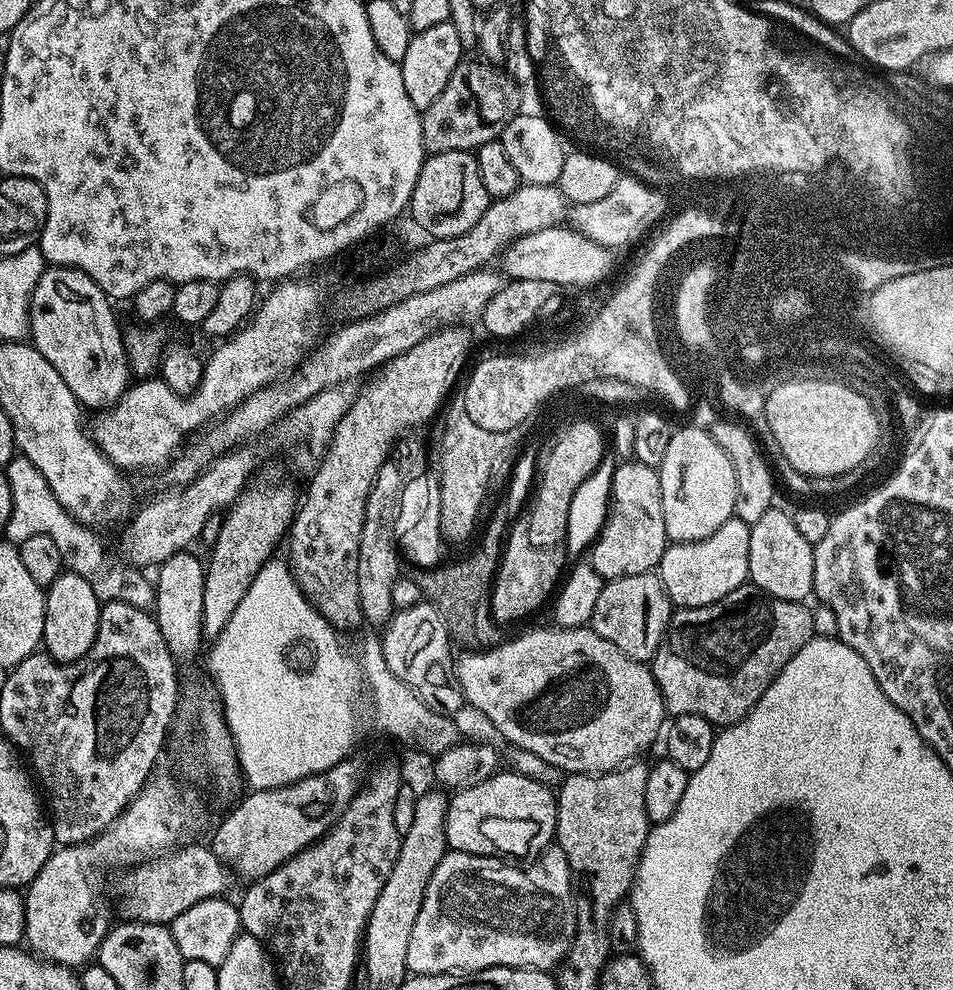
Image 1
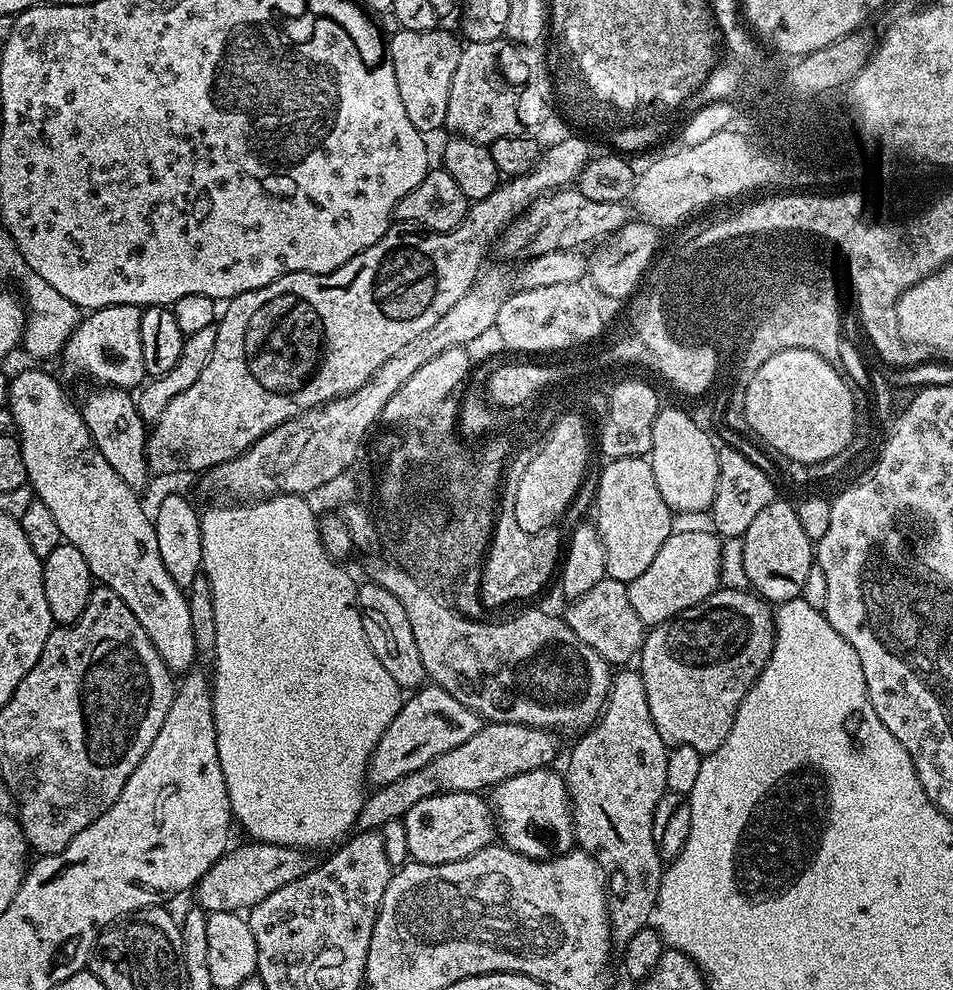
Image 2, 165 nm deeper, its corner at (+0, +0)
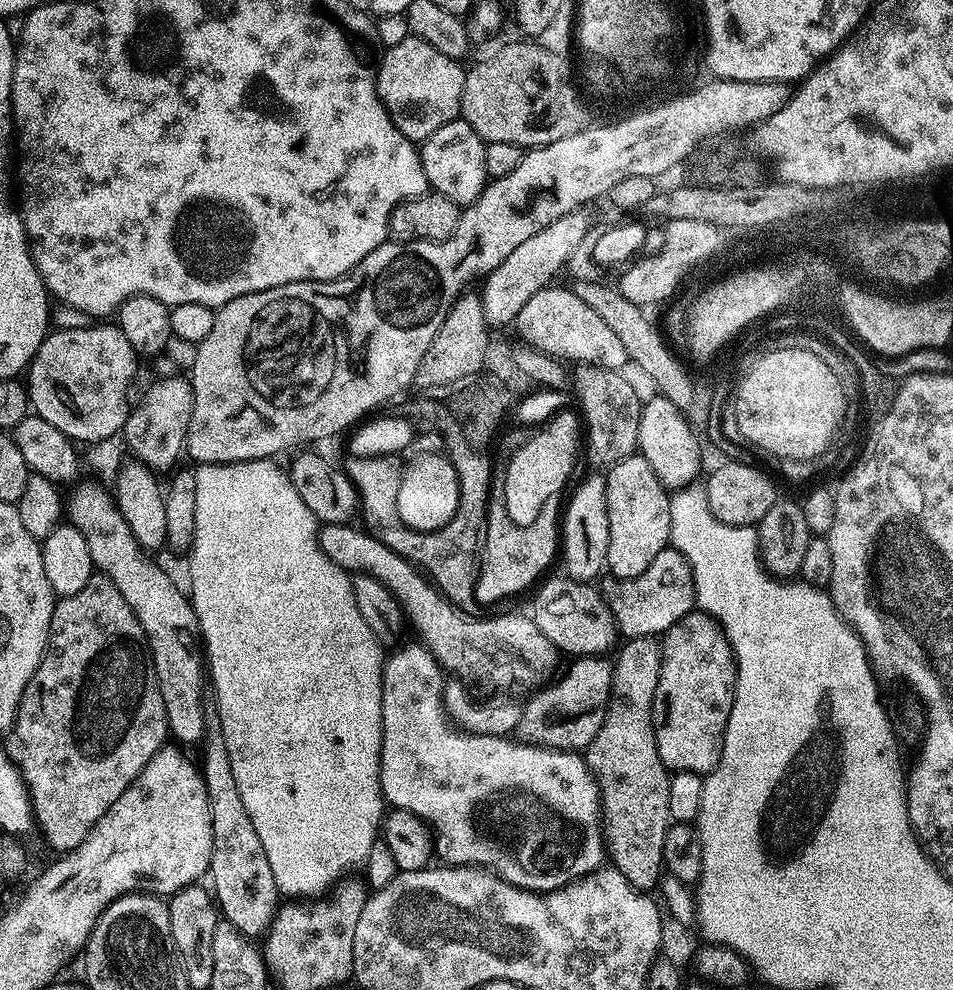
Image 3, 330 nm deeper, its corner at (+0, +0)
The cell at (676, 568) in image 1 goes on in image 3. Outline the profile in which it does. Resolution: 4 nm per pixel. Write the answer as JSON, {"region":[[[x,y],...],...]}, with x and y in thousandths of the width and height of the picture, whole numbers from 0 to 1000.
{"region":[[[704,552],[697,554],[695,560],[690,560],[690,564],[686,564],[686,568],[682,568],[682,572],[678,572],[678,576],[674,576],[674,580],[669,580],[669,584],[661,584],[660,586],[638,584],[638,587],[632,590],[632,601],[637,606],[638,614],[646,626],[650,641],[655,644],[664,642],[692,643],[700,638],[703,632],[711,629],[719,620],[727,617],[730,609],[726,573],[720,568],[718,561]]]}

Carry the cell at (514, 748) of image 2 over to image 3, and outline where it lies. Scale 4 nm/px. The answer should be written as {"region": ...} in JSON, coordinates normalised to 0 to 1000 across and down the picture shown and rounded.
{"region":[[[629,662],[601,666],[593,683],[584,682],[576,695],[571,695],[563,703],[556,704],[554,711],[549,712],[545,742],[553,751],[566,752],[572,756],[616,757],[634,732],[634,724],[638,722],[638,711],[642,705],[644,671],[641,666],[634,666],[638,665]]]}

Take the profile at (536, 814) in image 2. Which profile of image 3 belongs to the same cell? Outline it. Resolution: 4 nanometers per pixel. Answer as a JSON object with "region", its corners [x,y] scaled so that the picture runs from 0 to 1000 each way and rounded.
{"region":[[[444,649],[428,651],[425,655],[420,655],[416,660],[408,662],[403,669],[403,688],[401,689],[401,733],[403,734],[403,744],[401,745],[401,762],[399,763],[399,796],[403,799],[403,807],[411,816],[421,816],[430,822],[434,822],[439,827],[451,837],[452,843],[455,845],[455,861],[460,866],[463,865],[465,872],[470,875],[494,875],[496,878],[511,879],[518,885],[525,886],[532,893],[538,893],[540,897],[548,897],[552,901],[562,901],[572,903],[581,901],[584,897],[593,897],[596,893],[603,893],[605,889],[612,888],[624,882],[626,878],[635,872],[636,869],[636,839],[634,836],[634,822],[632,819],[632,807],[630,801],[630,793],[626,786],[620,777],[617,776],[617,769],[608,759],[593,758],[590,756],[572,756],[566,752],[556,752],[546,745],[534,745],[533,743],[511,743],[510,741],[502,741],[501,739],[492,739],[487,735],[480,733],[472,726],[469,714],[466,710],[466,700],[464,698],[464,687],[462,691],[462,681],[464,681],[464,674],[461,668],[458,667],[458,662],[446,654]]]}

